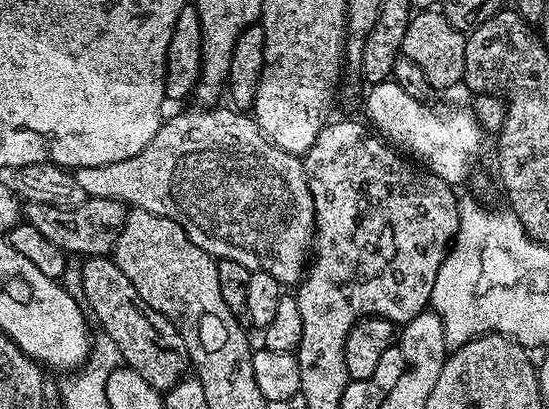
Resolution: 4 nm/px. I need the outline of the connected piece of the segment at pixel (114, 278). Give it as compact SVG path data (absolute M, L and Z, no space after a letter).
M90 256L83 261L80 268L80 286L84 290L83 299L88 299L87 307L100 322L103 335L117 344L121 351L123 363L129 368L138 370L146 382L161 390L172 388L177 382L185 379L189 371L190 361L186 342L182 334L178 334L176 324L170 322L158 310L154 310L147 302L142 302L142 294L122 274L115 259L108 256Z

